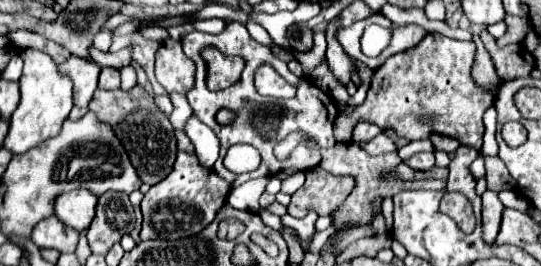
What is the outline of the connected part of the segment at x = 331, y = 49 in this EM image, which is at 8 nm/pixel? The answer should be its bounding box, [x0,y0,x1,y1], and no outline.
[327,18,357,85]

